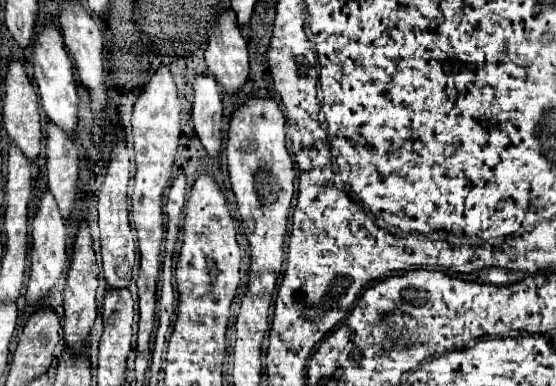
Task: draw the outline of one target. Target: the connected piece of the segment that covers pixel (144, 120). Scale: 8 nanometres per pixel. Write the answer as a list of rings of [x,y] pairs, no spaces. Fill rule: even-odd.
[[[168,67],[154,73],[150,83],[144,87],[142,95],[134,105],[132,115],[132,147],[136,161],[136,183],[132,191],[132,217],[138,231],[140,247],[140,275],[138,275],[138,325],[154,325],[156,319],[156,283],[160,275],[160,247],[164,239],[164,215],[162,215],[162,193],[172,181],[172,167],[176,161],[176,151],[180,143],[180,101],[178,89],[172,81]]]

